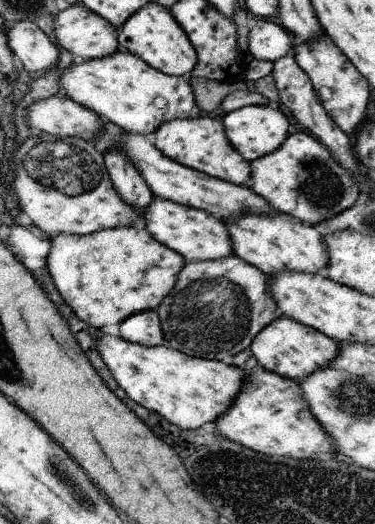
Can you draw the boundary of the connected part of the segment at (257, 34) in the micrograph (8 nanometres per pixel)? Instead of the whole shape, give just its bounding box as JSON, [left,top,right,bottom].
[248,18,293,62]

